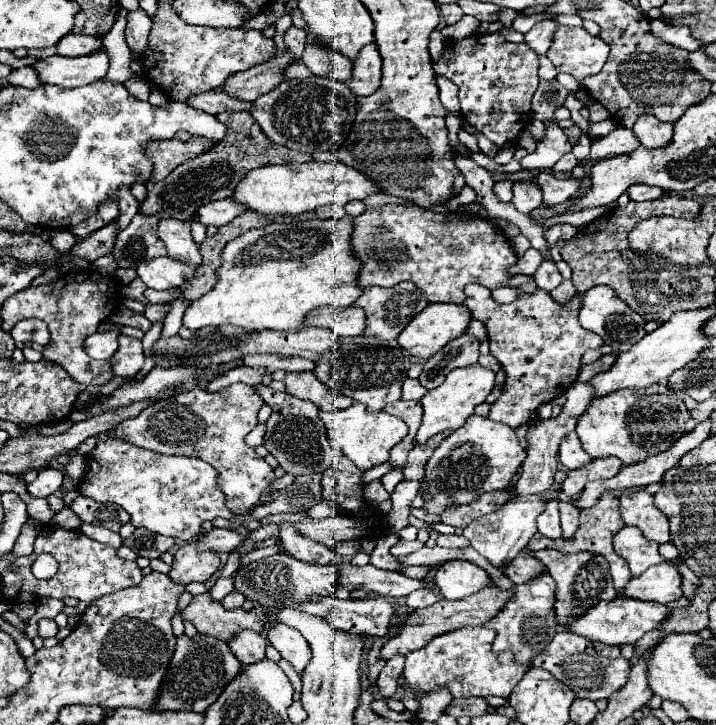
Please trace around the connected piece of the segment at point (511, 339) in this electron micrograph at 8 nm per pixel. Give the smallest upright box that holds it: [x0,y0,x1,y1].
[465,284,603,448]

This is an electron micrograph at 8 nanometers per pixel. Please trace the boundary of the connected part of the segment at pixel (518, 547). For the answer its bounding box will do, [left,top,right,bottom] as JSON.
[463,496,545,574]

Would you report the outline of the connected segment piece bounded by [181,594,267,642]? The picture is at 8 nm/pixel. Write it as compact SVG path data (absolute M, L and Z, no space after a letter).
M199 594L193 596L191 604L181 610L181 618L183 622L191 622L197 632L229 642L233 634L243 628L261 632L267 622L267 612L261 606L255 606L251 612L245 612L243 608L225 610L221 602L211 600L209 594Z

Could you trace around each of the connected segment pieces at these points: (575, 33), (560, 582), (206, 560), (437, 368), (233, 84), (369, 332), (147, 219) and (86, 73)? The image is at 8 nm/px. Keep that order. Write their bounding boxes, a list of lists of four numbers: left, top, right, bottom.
[[547,26,609,80],[535,550,617,624],[169,540,219,584],[419,334,479,390],[221,52,291,102],[355,282,429,340],[113,210,165,268],[33,48,109,88]]

